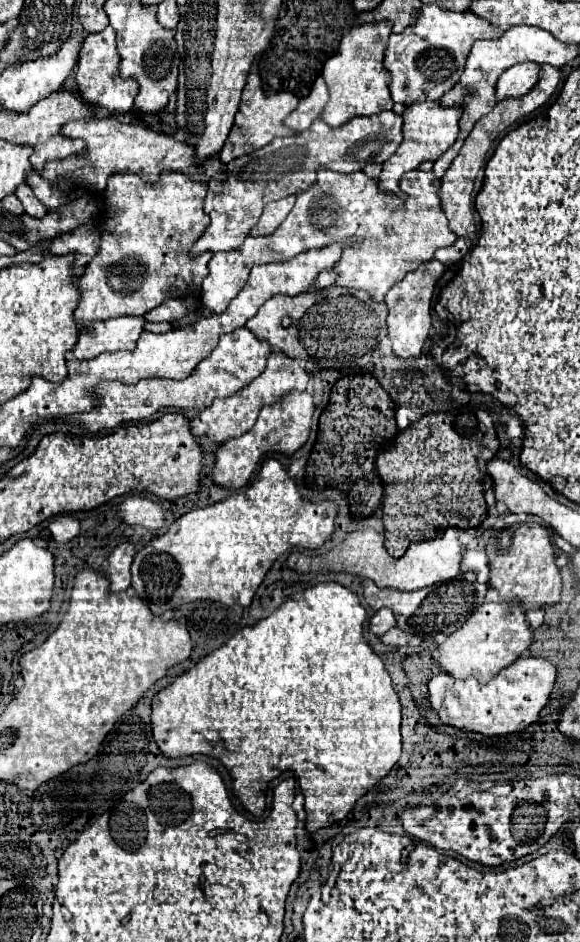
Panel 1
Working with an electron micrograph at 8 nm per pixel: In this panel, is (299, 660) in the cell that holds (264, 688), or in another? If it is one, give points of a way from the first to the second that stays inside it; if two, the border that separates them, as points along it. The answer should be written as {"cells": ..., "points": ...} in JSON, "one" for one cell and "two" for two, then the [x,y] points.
{"cells":"one","points":[[291,673]]}

